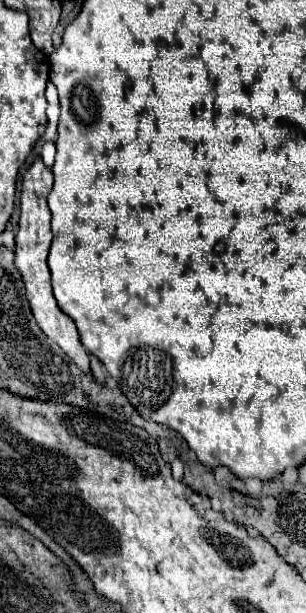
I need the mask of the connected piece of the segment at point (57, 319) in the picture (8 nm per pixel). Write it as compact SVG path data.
M38 159L26 173L22 181L22 197L20 197L20 221L18 221L18 233L16 233L16 267L22 273L22 281L26 287L26 299L30 301L32 315L38 323L38 327L52 335L52 341L60 345L60 349L82 369L84 375L90 375L90 357L86 349L82 347L76 331L76 323L60 311L56 305L56 299L52 295L50 287L50 271L46 265L48 249L52 243L52 231L50 231L50 209L48 209L48 193L52 189L52 173L44 167L42 159Z

